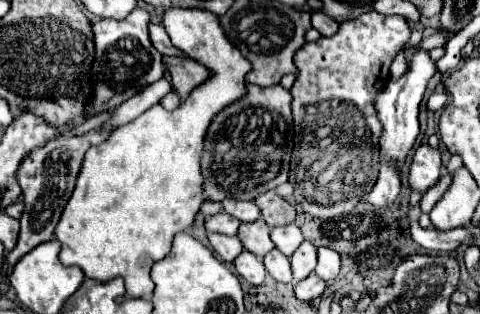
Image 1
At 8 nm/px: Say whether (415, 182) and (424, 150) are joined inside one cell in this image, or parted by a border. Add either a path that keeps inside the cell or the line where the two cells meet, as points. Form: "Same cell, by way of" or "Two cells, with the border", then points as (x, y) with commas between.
Same cell, by way of (427, 169)

